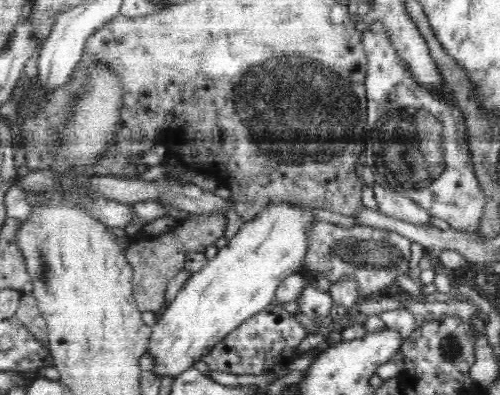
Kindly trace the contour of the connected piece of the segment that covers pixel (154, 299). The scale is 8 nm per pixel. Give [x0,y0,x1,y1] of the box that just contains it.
[126,212,227,312]

